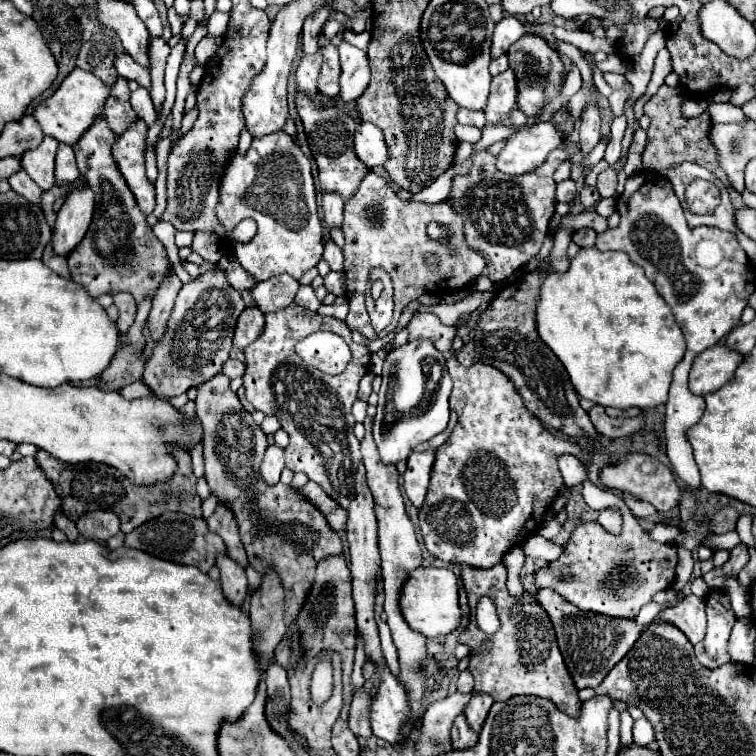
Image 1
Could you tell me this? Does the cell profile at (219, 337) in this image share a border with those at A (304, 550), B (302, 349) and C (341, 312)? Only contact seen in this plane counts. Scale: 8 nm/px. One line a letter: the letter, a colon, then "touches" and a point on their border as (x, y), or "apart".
A: touches (208, 379)
B: apart
C: apart

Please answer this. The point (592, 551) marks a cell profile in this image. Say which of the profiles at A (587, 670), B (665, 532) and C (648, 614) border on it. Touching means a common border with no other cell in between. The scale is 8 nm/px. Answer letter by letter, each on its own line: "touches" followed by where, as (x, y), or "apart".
A: touches (584, 610)
B: touches (659, 541)
C: touches (640, 609)

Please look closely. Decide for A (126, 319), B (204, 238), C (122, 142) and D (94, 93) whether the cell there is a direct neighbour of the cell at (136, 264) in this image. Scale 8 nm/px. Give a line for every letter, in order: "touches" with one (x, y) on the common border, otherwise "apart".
A: touches (129, 294)
B: apart
C: touches (124, 178)
D: touches (86, 128)

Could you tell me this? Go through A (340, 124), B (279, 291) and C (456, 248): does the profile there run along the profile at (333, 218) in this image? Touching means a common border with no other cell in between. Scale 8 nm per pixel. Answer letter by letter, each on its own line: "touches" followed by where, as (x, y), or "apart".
A: touches (335, 194)
B: apart
C: touches (342, 215)

